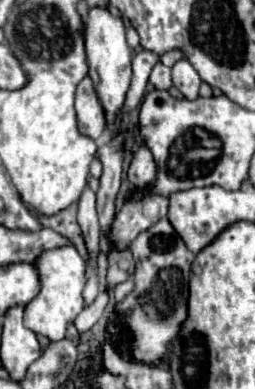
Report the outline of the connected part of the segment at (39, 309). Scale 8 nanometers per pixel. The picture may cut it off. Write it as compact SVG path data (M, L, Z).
M62 246L62 250L46 250L38 262L38 278L42 282L38 296L24 308L24 322L30 330L36 334L48 336L50 340L62 340L66 338L66 324L74 322L76 314L82 310L84 300L82 300L82 288L84 288L84 272L86 272L86 262L84 258L76 252L72 246Z

